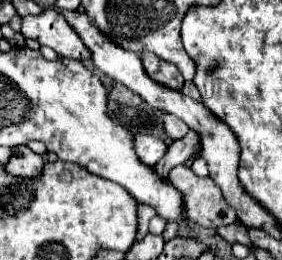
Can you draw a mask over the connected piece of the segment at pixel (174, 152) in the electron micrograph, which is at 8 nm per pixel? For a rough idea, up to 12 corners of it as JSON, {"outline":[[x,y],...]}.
{"outline":[[189,131],[173,141],[155,163],[155,173],[167,177],[175,165],[199,149],[197,135]]}

